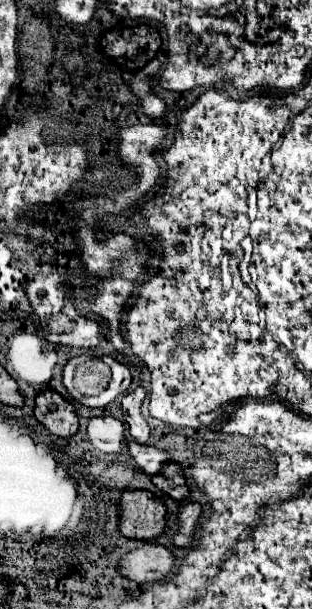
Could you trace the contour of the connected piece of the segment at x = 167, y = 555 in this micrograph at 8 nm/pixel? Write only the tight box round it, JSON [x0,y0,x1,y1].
[117,545,173,583]

